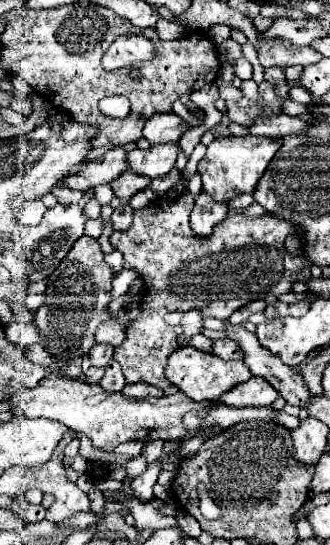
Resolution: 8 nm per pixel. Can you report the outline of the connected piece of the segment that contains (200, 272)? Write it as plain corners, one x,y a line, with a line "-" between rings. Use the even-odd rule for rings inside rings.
190,194
178,196
174,200
160,198
150,206
136,210
132,226
124,232
116,230
110,236
110,244
124,254
124,268
136,268
148,284
148,292
144,294
144,300
142,300
140,318
132,322
130,328
126,328
126,340
114,348
114,360
122,366
126,382
148,382
162,390
172,384
164,376
164,366
170,352
179,348
179,345
174,328
166,324
164,317
174,310
186,312
190,308
198,308
202,312
202,318
212,316
218,320
226,320
234,310
238,310
246,302
262,300
268,294
280,296
280,294
292,292
292,284
296,282
300,270
310,264
306,262
306,246
300,246
298,256
286,250
284,242
290,234
298,236
302,244
302,230
298,230
294,222
286,222
284,218
264,212
258,218
248,214
228,216
226,222
214,228
210,238
196,238
194,232
190,230

